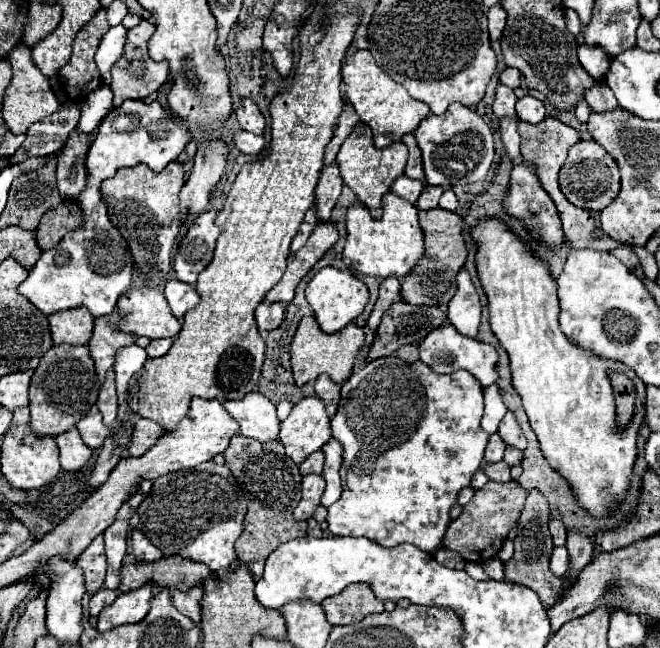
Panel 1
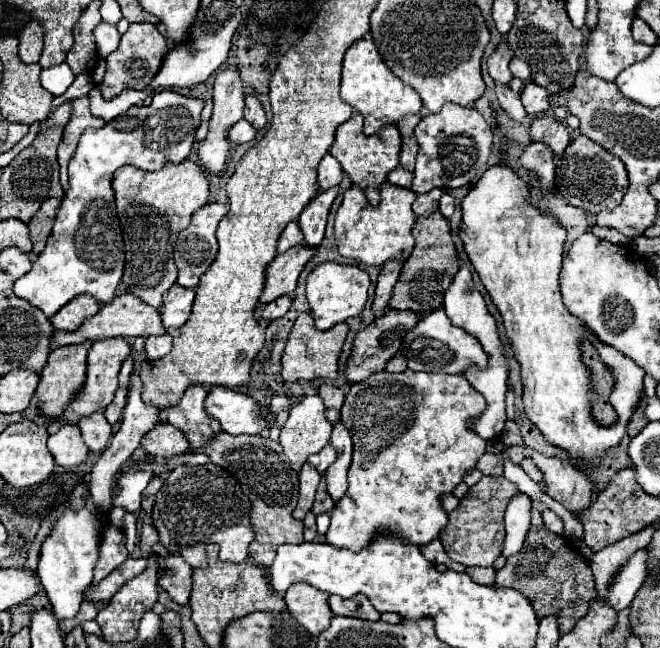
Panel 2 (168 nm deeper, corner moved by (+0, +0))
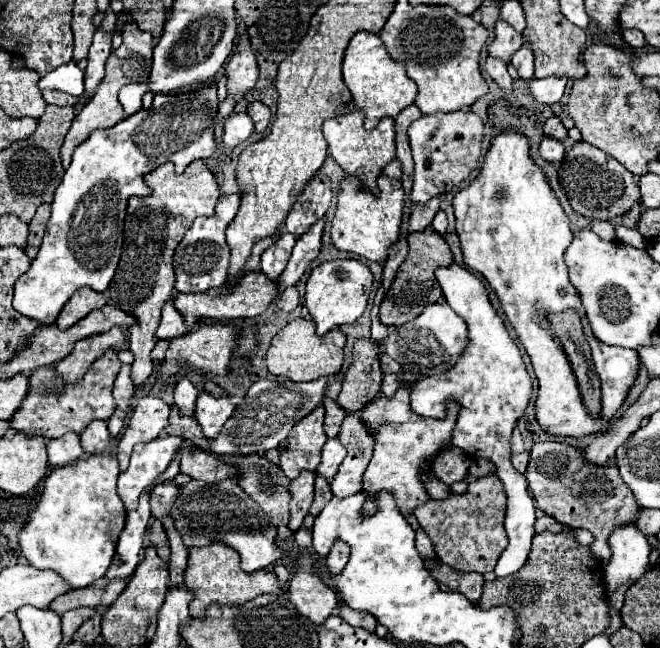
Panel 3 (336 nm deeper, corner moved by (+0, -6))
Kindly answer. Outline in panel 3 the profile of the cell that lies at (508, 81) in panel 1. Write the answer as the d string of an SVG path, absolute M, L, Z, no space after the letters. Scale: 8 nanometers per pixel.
M522 46L510 60L510 64L516 68L520 78L532 80L534 78L534 54L530 52L528 46Z

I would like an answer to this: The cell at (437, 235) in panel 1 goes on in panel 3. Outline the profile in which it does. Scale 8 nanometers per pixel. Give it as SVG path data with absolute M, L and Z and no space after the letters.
M428 226L422 232L410 232L408 234L408 246L410 246L410 252L408 252L406 260L402 262L402 266L396 274L396 280L392 282L390 292L384 296L382 306L380 306L380 322L384 326L406 324L406 322L414 320L416 316L420 316L420 312L426 306L444 302L444 294L442 294L442 288L438 284L434 272L436 272L436 268L448 266L454 262L450 246L432 226Z

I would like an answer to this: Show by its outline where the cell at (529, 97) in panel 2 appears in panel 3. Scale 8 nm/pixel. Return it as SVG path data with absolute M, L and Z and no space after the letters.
M550 76L544 80L532 78L528 86L530 96L540 104L556 104L562 98L564 88L566 88L566 78L558 78L558 76Z

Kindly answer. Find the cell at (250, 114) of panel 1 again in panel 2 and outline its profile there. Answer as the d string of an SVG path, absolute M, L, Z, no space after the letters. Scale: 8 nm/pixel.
M246 96L246 108L244 108L244 118L254 126L254 128L264 128L266 126L266 112L262 102L256 96Z

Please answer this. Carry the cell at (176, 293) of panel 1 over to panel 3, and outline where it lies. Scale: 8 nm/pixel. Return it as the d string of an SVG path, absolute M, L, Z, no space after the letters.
M166 302L164 308L162 308L162 322L158 326L156 338L170 340L170 338L182 336L184 332L186 332L186 326L184 326L182 314L174 308L174 302Z

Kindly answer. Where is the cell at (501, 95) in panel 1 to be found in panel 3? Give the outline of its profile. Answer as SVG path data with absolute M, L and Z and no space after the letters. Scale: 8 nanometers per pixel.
M498 20L496 22L496 38L490 42L488 46L488 54L492 58L502 60L504 64L510 64L512 54L522 46L522 36L518 32L514 32L514 28L510 28L506 22Z

